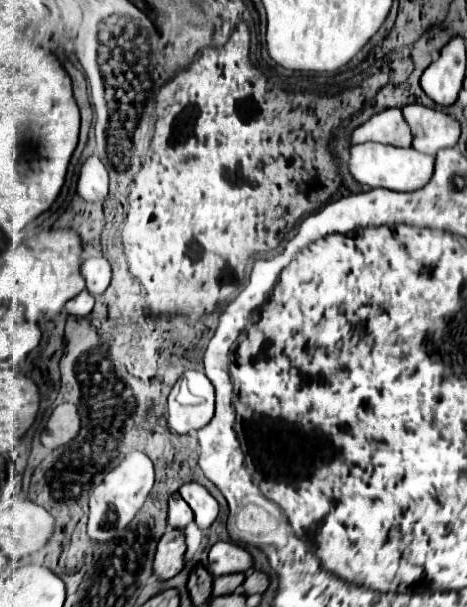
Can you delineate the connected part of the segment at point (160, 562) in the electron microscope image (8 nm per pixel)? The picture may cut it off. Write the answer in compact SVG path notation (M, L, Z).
M168 528L160 538L154 554L154 574L158 576L160 582L170 580L182 570L184 552L186 552L184 532L174 532L172 528Z

